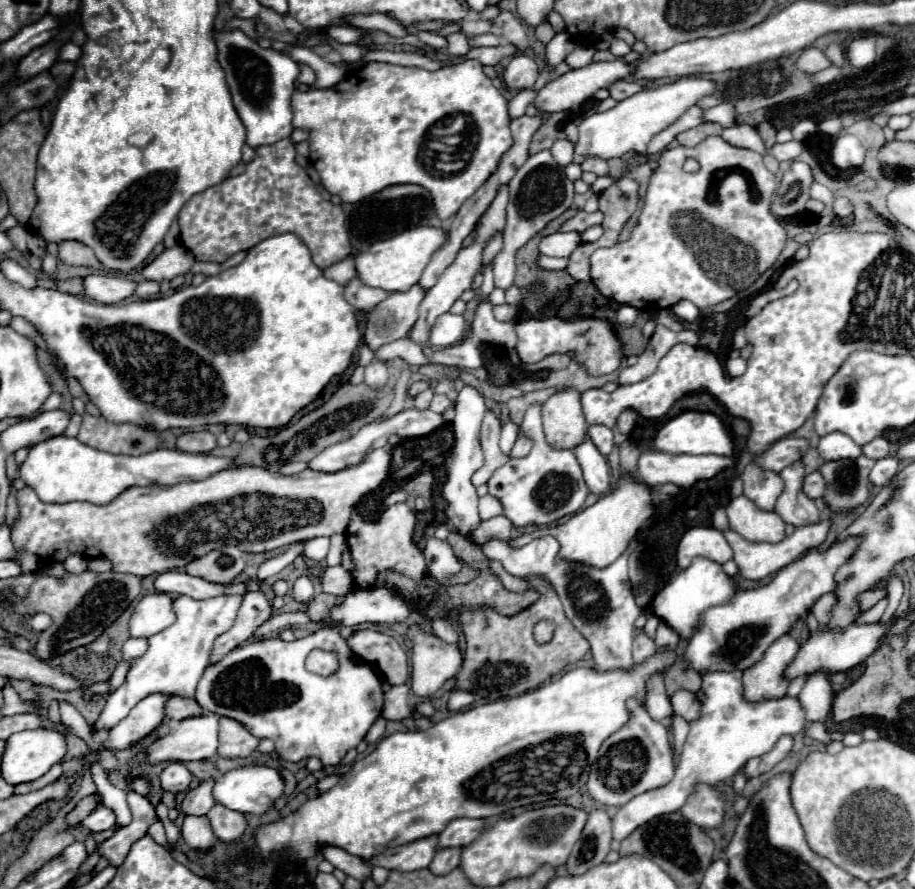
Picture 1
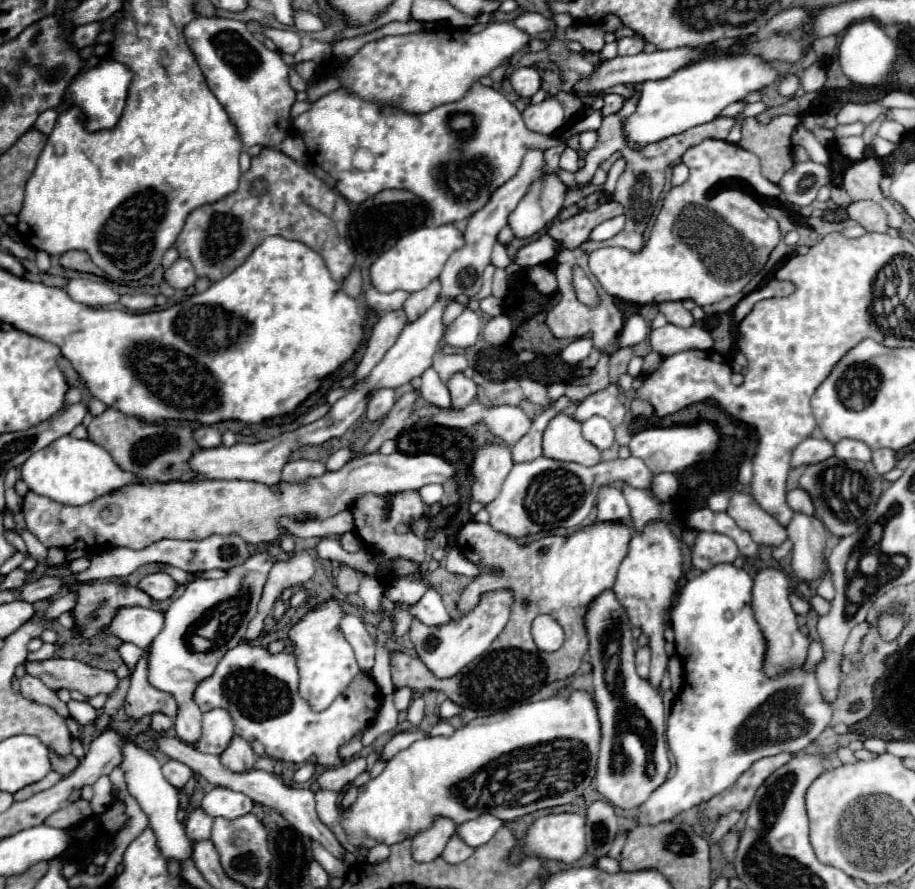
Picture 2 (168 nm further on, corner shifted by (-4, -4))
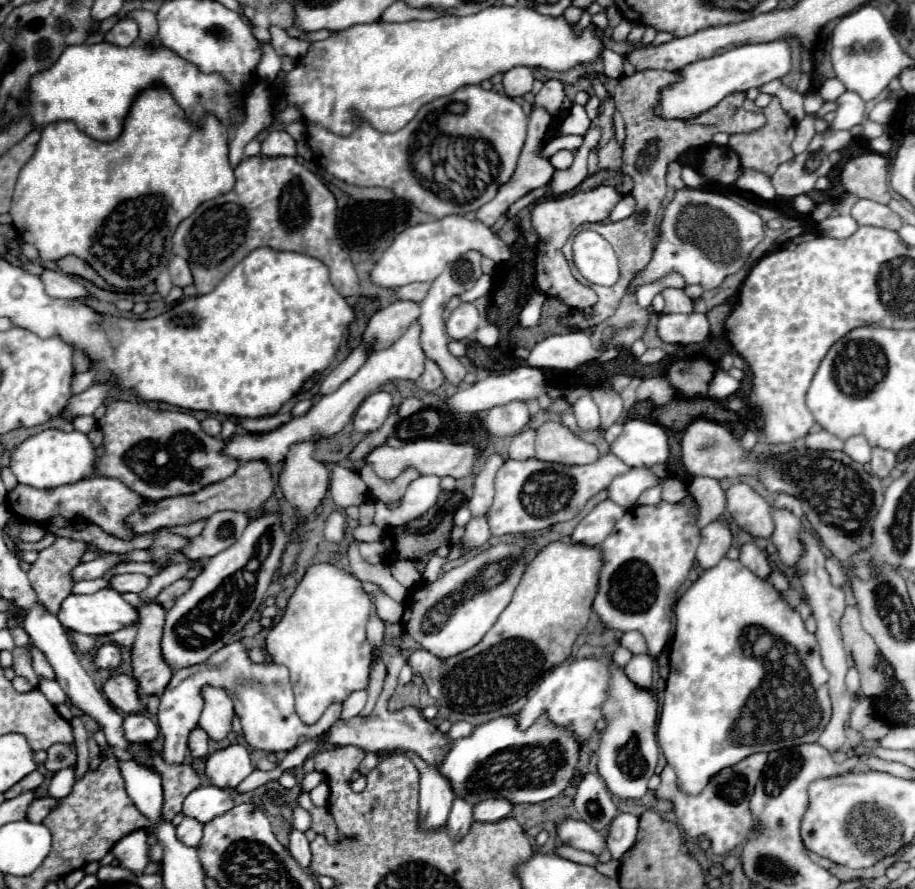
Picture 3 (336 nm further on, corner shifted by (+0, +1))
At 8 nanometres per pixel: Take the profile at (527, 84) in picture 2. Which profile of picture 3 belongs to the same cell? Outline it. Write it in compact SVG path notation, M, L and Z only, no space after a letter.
M518 66L518 68L512 68L504 74L504 92L510 96L510 98L516 98L516 96L524 96L526 92L532 90L532 82L534 82L534 76L532 76L532 70L526 68L526 66Z

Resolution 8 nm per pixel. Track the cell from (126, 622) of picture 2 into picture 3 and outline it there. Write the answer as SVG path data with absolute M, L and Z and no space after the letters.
M102 588L94 594L70 594L58 612L58 620L66 630L80 632L80 634L90 634L90 636L104 636L112 634L120 628L126 628L128 624L138 620L138 612L112 588Z

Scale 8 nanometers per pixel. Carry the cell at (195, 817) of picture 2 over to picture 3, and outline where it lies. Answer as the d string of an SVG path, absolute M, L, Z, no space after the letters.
M184 818L176 828L176 836L180 836L180 842L196 848L202 838L202 824L196 822L194 818Z

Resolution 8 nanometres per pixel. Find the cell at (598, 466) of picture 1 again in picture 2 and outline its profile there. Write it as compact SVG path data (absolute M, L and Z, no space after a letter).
M602 485L596 497L598 507L598 521L622 521L632 525L630 521L630 507L620 489L614 485Z

